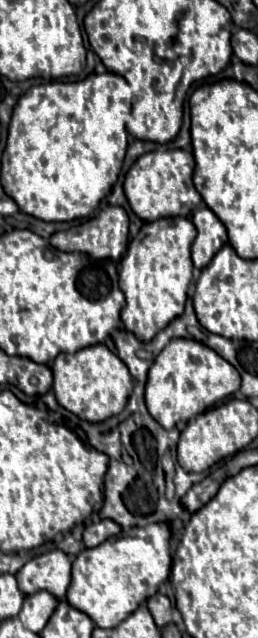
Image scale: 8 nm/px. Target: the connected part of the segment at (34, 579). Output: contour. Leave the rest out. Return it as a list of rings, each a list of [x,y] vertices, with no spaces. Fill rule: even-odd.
[[[52,550],[36,556],[16,574],[20,592],[30,596],[34,592],[46,590],[58,598],[64,598],[70,584],[70,568],[72,562],[62,550]]]

